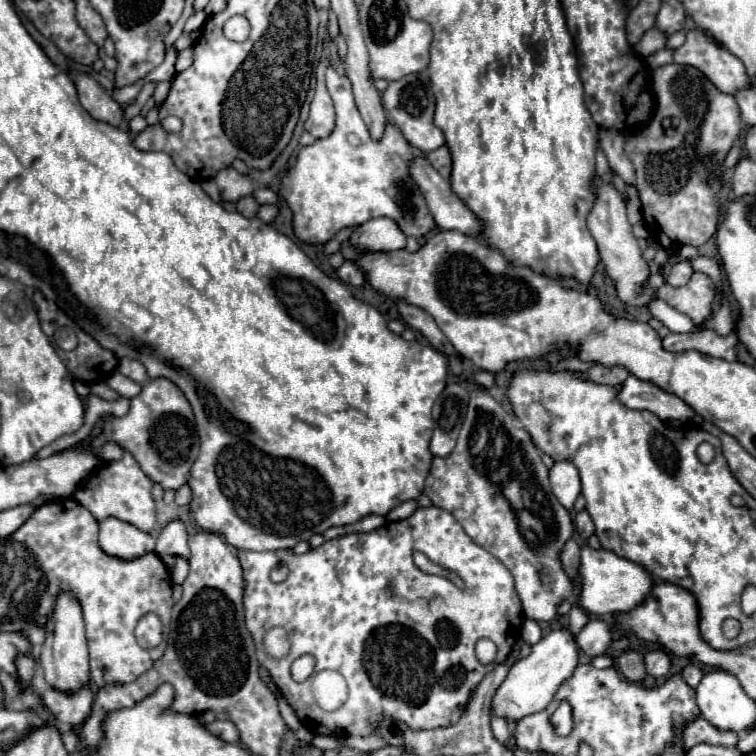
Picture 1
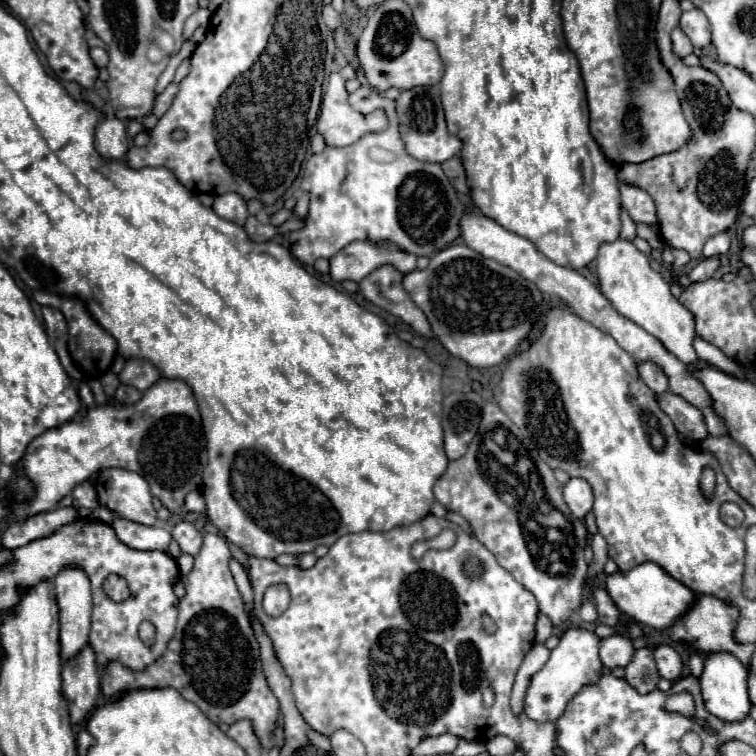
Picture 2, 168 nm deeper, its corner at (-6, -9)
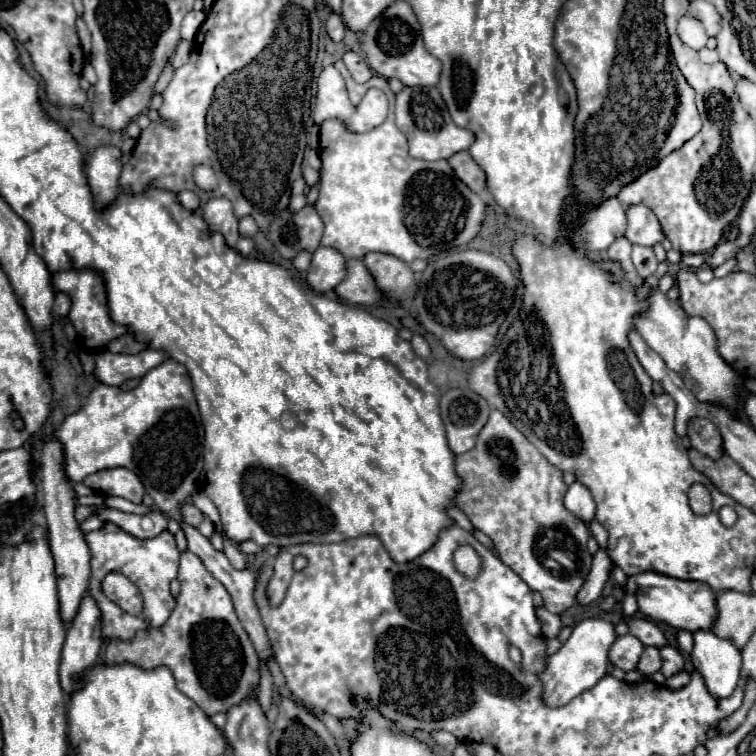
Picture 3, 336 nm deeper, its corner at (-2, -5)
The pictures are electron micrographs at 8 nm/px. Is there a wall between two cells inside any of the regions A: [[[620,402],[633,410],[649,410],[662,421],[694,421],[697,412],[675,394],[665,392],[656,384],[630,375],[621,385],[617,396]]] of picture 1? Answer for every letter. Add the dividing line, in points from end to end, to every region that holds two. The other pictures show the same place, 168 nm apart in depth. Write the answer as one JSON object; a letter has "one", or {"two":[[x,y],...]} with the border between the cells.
{"A":"one"}

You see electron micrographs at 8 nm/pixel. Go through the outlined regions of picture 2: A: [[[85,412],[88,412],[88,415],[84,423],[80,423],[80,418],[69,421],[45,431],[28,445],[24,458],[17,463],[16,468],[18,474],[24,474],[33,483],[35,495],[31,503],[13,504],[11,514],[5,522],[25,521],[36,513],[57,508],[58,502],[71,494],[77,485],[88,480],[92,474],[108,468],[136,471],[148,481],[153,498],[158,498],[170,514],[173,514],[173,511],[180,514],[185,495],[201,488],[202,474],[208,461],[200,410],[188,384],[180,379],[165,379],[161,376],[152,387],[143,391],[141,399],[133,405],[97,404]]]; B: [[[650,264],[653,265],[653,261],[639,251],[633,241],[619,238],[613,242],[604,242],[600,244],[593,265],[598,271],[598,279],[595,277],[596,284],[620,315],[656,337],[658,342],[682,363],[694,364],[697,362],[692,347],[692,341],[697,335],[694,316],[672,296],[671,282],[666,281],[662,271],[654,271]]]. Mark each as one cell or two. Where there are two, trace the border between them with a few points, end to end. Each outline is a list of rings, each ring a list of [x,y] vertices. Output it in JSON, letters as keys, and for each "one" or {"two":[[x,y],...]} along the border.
{"A":"one","B":"one"}

